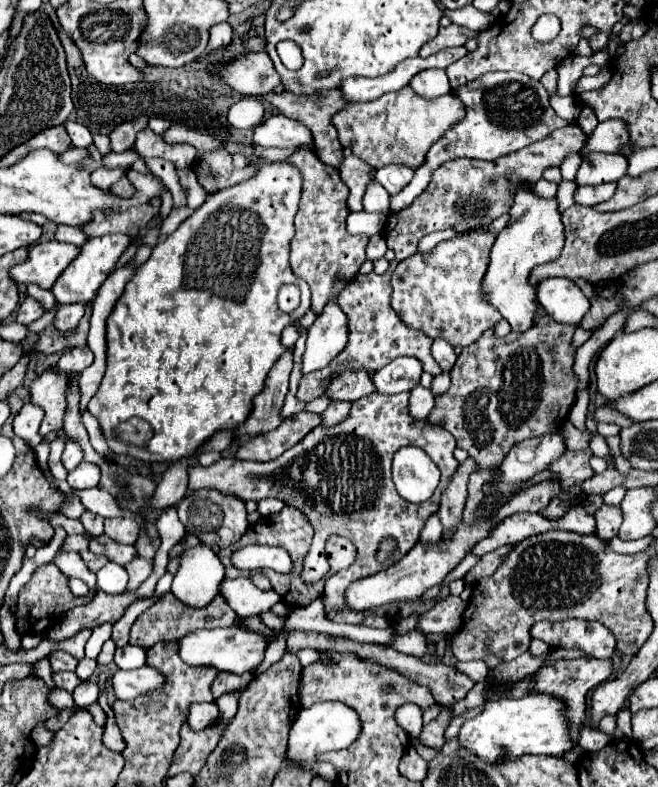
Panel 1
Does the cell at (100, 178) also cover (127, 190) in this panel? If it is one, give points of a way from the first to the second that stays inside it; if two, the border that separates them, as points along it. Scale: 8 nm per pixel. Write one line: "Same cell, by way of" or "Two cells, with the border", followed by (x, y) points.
Two cells, with the border (109, 191), (109, 188), (111, 188), (113, 184), (116, 184), (124, 175), (126, 175)

